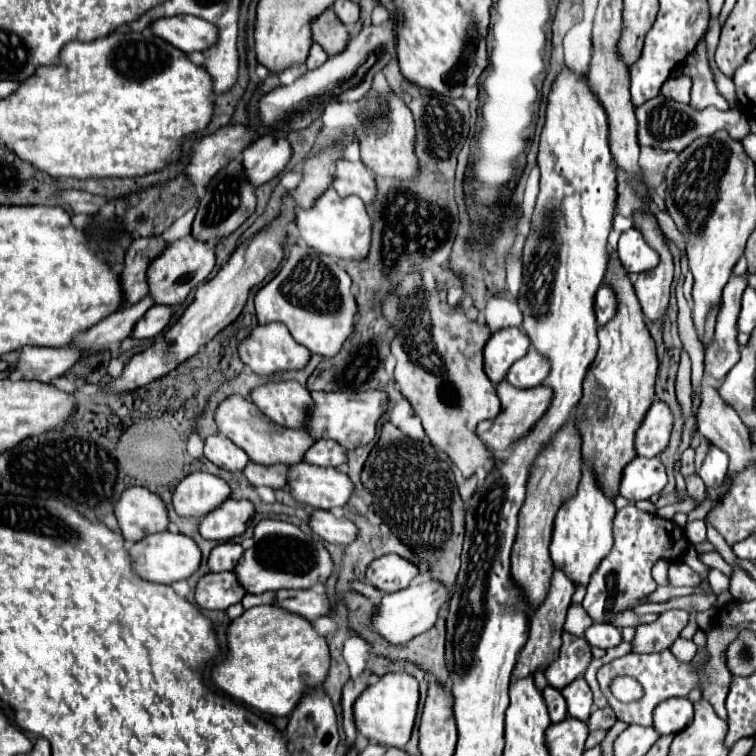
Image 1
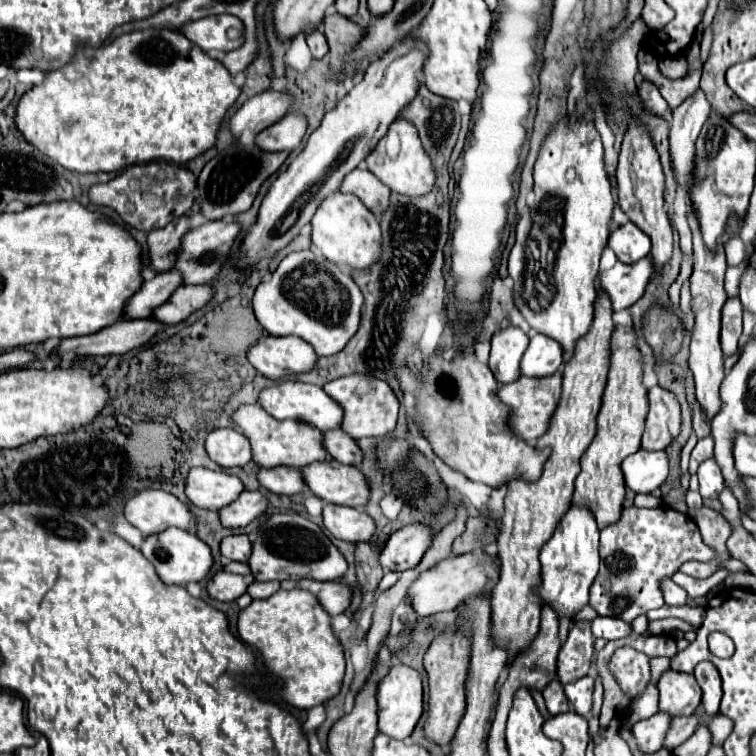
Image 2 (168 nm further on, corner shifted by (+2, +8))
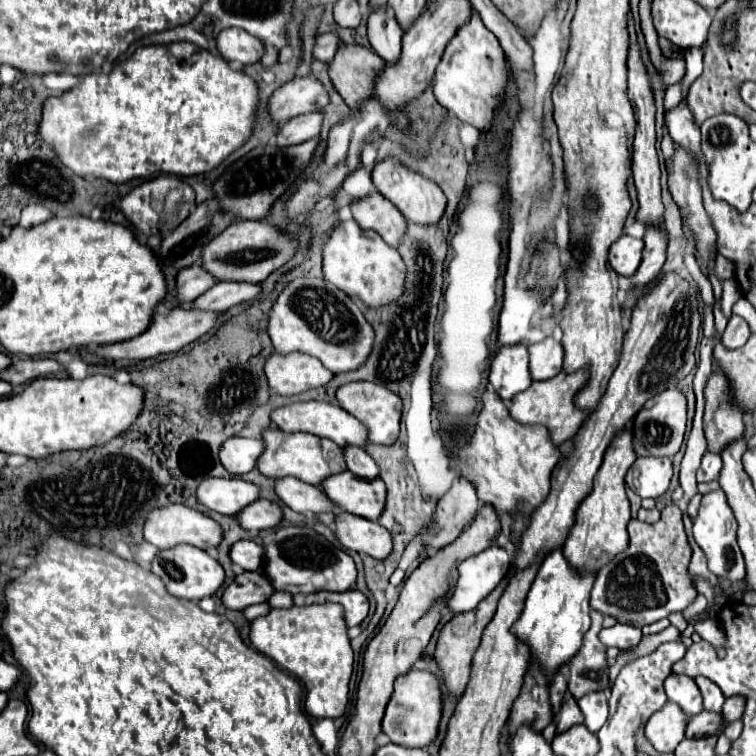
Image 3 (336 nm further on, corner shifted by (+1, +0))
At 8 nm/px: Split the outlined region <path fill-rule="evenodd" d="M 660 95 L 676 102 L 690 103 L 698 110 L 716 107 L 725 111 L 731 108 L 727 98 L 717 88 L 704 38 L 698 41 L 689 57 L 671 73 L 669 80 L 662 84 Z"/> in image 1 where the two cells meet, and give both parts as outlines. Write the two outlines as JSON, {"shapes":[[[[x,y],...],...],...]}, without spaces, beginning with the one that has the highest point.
{"shapes":[[[[704,38],[698,41],[698,45],[689,57],[685,58],[685,61],[671,73],[671,77],[677,77],[677,75],[688,76],[691,79],[691,102],[689,103],[694,108],[703,110],[706,107],[716,107],[723,111],[731,108],[727,98],[717,88]]],[[[677,75],[677,77],[669,77],[669,80],[662,84],[660,95],[676,102],[688,104],[691,102],[691,89],[691,79],[688,76]]]]}

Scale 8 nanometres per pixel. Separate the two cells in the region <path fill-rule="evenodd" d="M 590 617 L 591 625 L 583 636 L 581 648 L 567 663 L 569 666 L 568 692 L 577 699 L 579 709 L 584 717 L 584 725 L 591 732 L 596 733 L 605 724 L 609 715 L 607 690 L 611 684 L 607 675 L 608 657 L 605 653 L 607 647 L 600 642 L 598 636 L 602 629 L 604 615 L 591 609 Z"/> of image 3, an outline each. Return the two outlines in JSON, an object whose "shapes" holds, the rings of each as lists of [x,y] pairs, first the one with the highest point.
{"shapes":[[[[591,609],[591,625],[583,636],[582,646],[574,654],[569,666],[568,692],[576,699],[588,692],[607,692],[611,684],[607,675],[608,657],[606,648],[599,640],[604,615]]],[[[588,692],[583,697],[578,698],[577,703],[584,717],[584,725],[591,732],[598,732],[609,715],[607,692]]]]}

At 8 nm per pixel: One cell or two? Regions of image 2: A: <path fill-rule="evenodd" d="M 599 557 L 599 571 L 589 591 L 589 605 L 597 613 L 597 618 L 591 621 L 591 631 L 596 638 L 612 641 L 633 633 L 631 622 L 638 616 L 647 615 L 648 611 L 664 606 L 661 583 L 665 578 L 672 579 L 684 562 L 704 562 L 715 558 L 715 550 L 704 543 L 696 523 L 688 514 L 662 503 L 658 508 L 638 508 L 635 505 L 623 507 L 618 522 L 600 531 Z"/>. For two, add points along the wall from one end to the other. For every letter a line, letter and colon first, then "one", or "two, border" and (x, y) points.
A: two, border (597, 615), (617, 617), (630, 623)

